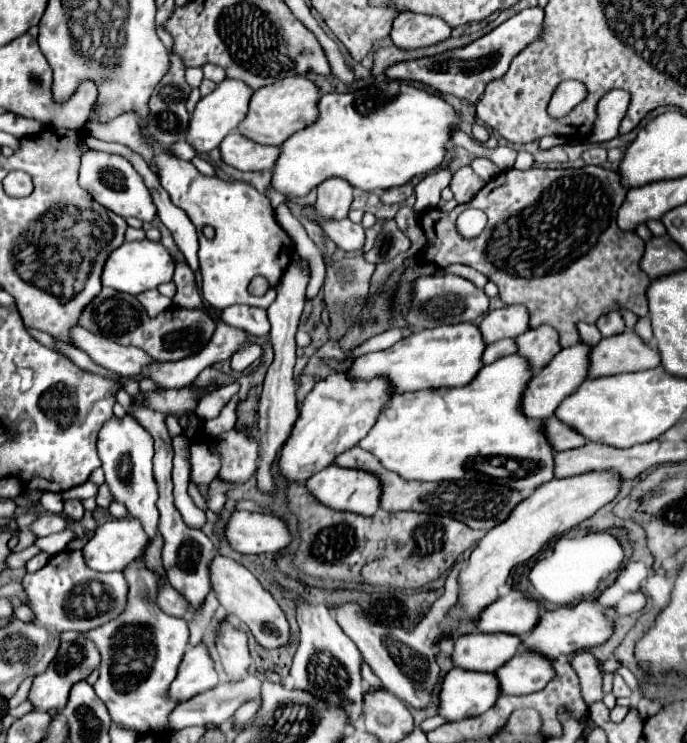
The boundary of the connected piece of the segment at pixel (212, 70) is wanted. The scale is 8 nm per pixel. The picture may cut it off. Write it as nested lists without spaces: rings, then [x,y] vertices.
[[[204,65],[202,71],[204,71],[204,77],[210,79],[210,81],[214,81],[214,83],[220,83],[220,81],[226,77],[224,69],[218,67],[218,65]]]

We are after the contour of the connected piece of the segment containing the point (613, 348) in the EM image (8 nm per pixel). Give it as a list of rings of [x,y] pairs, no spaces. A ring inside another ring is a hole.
[[[626,329],[620,335],[602,339],[590,349],[586,379],[618,375],[626,371],[644,371],[658,365],[658,353],[650,345],[646,345],[632,329]]]

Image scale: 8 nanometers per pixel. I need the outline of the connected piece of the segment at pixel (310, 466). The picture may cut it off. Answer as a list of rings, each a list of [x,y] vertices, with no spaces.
[[[334,373],[314,385],[298,407],[298,419],[284,443],[278,459],[280,475],[288,483],[306,483],[308,477],[332,465],[334,459],[352,449],[374,425],[380,407],[390,399],[386,379],[372,381],[348,381],[344,373]]]

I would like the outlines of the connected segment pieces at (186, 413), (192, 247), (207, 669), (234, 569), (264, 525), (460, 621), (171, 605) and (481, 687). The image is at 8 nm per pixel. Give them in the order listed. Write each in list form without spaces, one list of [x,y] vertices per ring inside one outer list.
[[[124,379],[124,389],[130,393],[130,397],[140,397],[142,399],[142,405],[144,407],[150,407],[150,409],[156,409],[164,415],[172,415],[178,419],[180,427],[186,431],[190,427],[190,417],[196,415],[196,405],[198,401],[220,389],[220,385],[216,381],[212,381],[210,385],[206,387],[194,387],[194,385],[186,385],[186,387],[180,387],[180,389],[154,389],[154,391],[142,391],[134,381],[130,379]]]
[[[88,134],[84,137],[84,143],[88,145],[93,150],[97,151],[106,151],[110,153],[115,153],[126,157],[130,163],[132,163],[133,167],[138,169],[138,173],[144,177],[144,181],[146,181],[146,187],[150,189],[150,193],[152,193],[152,197],[154,197],[154,203],[156,203],[156,207],[158,207],[158,217],[160,217],[160,221],[170,229],[170,233],[172,233],[172,237],[174,237],[174,241],[176,241],[176,245],[180,247],[180,251],[184,253],[184,257],[186,257],[186,261],[188,261],[188,265],[190,265],[190,269],[194,271],[194,273],[198,273],[198,239],[196,239],[196,229],[194,229],[194,225],[192,225],[192,221],[188,219],[188,215],[182,211],[182,209],[178,209],[172,201],[170,201],[170,197],[168,197],[168,193],[162,189],[162,185],[160,185],[160,181],[158,181],[158,177],[148,169],[148,165],[142,159],[138,153],[132,151],[129,147],[122,145],[120,143],[114,142],[105,142],[99,139],[96,139],[93,135]]]
[[[210,633],[200,645],[186,649],[178,667],[178,675],[168,689],[168,697],[182,703],[188,697],[194,697],[196,693],[202,693],[218,685],[218,671],[210,653],[212,647],[214,633]]]
[[[214,555],[212,565],[210,565],[210,583],[212,583],[212,591],[214,591],[216,599],[220,601],[222,609],[226,613],[238,617],[240,621],[244,621],[248,625],[250,633],[256,637],[256,641],[262,647],[276,649],[276,647],[288,643],[290,627],[288,627],[288,621],[286,621],[282,609],[272,599],[272,595],[262,589],[258,579],[244,565],[240,565],[238,561],[234,561],[230,557]]]
[[[234,511],[224,537],[238,553],[276,553],[290,543],[290,533],[280,519],[254,511]]]
[[[592,471],[568,479],[552,479],[548,481],[548,485],[540,485],[540,489],[534,489],[534,493],[520,501],[520,505],[516,505],[516,511],[512,511],[506,521],[496,525],[496,529],[490,529],[472,551],[466,567],[460,571],[458,577],[458,603],[450,609],[450,619],[442,627],[442,633],[472,633],[476,615],[486,605],[496,601],[498,587],[506,583],[510,569],[534,557],[550,539],[580,525],[582,521],[590,519],[600,507],[614,501],[620,493],[620,485],[622,477],[616,477],[616,473]]]
[[[164,583],[164,587],[158,593],[158,605],[168,615],[184,617],[184,613],[186,613],[186,601],[168,583]]]
[[[452,667],[440,687],[438,715],[446,721],[462,721],[482,715],[500,695],[498,679],[492,673],[476,673]]]

